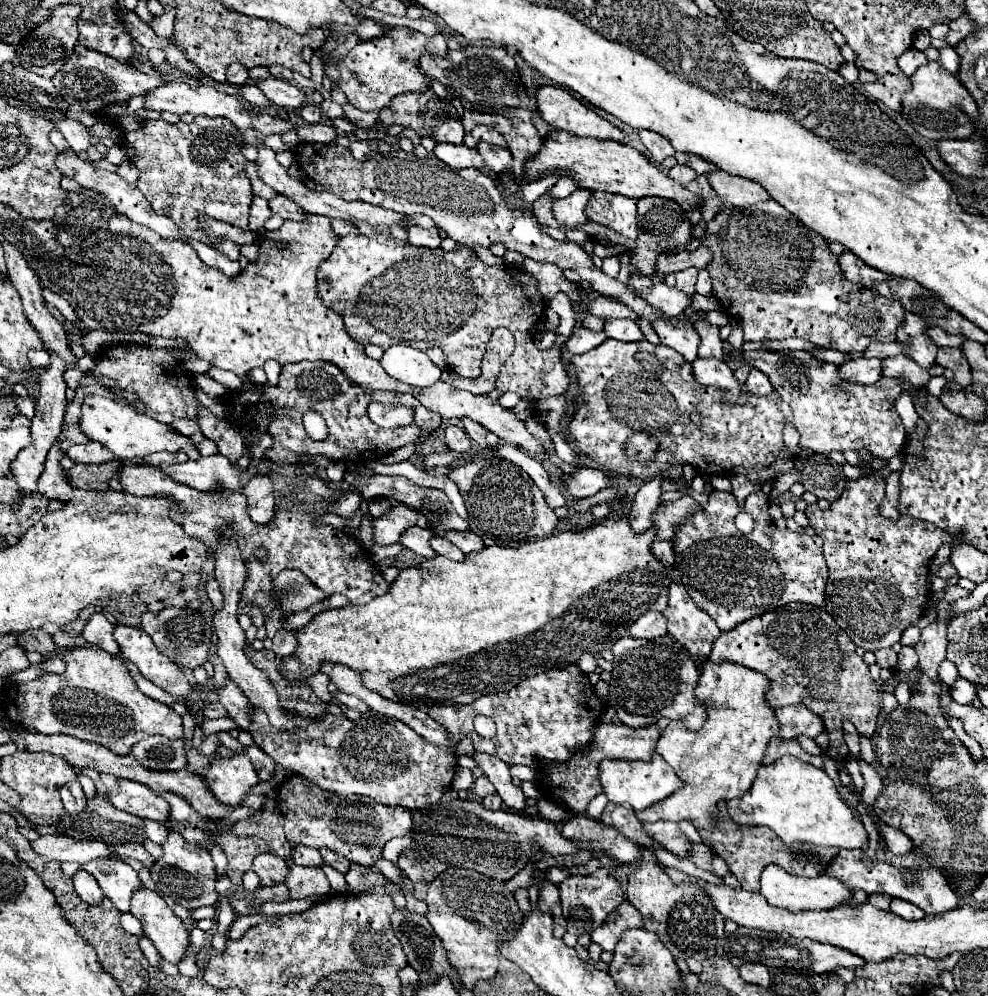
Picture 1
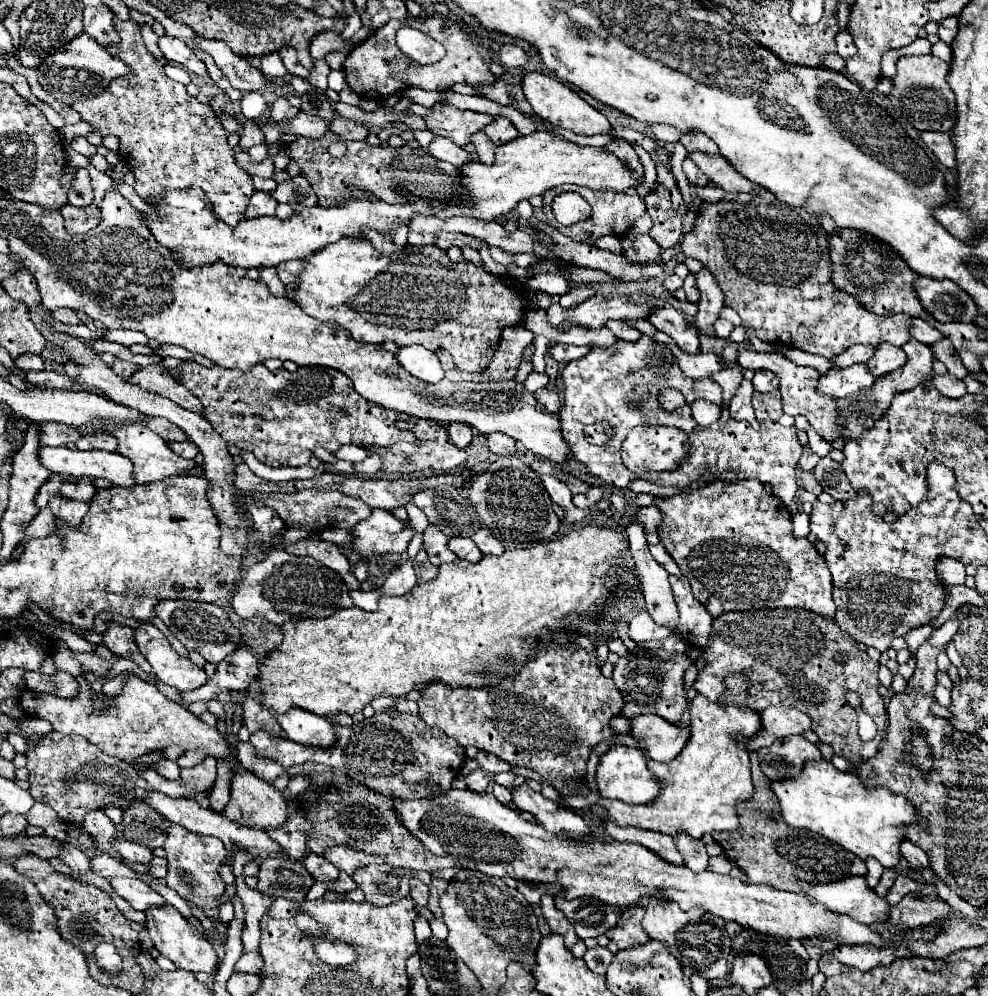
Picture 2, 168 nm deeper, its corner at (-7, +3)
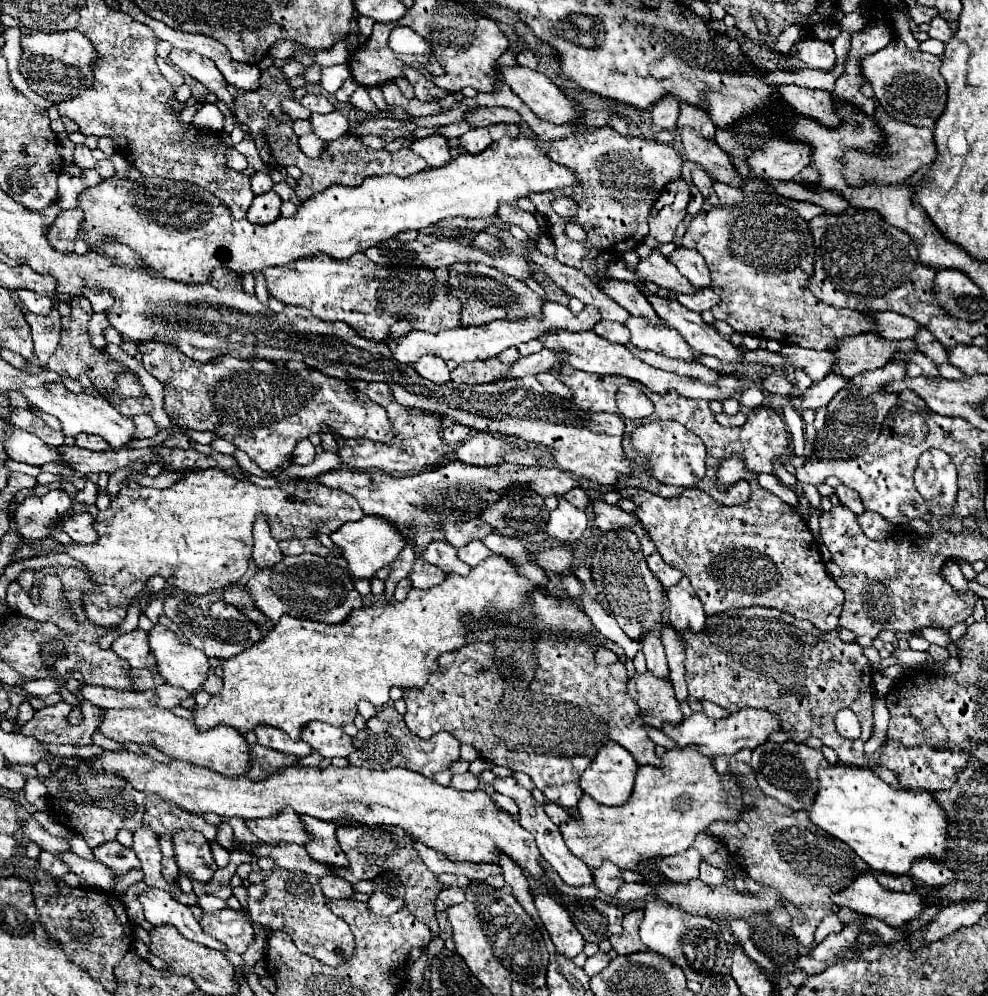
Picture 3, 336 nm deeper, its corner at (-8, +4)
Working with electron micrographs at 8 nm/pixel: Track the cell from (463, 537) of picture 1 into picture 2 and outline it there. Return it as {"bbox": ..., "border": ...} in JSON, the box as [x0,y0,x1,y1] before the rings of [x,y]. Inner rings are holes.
{"bbox":[472,529,506,555],"border":[[[480,529],[480,531],[476,531],[474,535],[472,535],[472,541],[478,545],[478,549],[482,551],[482,553],[492,553],[492,555],[502,555],[506,549],[504,549],[504,545],[490,533],[490,531],[486,531],[486,529]]]}

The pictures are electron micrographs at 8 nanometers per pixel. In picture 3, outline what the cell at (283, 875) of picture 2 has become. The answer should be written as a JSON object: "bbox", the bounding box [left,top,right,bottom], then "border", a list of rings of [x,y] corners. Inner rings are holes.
{"bbox":[247,866,355,966],"border":[[[279,866],[273,868],[265,882],[249,886],[247,912],[255,924],[261,924],[269,930],[285,930],[303,954],[309,954],[327,966],[343,964],[355,950],[355,938],[349,930],[349,924],[325,906],[319,878],[311,878],[311,874],[283,870]]]}

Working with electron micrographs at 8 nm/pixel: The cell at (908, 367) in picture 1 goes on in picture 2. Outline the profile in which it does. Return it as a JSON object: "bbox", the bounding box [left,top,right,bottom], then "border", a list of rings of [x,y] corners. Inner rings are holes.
{"bbox":[866,343,906,377],"border":[[[882,343],[882,345],[876,347],[874,355],[866,361],[866,367],[874,377],[882,377],[882,375],[902,367],[904,361],[906,361],[906,353],[902,351],[902,347]]]}

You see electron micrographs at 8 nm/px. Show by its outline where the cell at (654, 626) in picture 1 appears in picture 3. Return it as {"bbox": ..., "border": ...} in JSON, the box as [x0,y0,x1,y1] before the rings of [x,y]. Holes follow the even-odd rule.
{"bbox":[641,632,669,678],"border":[[[651,632],[651,634],[643,634],[641,638],[641,646],[643,646],[643,654],[647,658],[647,668],[659,676],[659,678],[667,678],[669,676],[669,668],[667,668],[667,658],[665,658],[665,650],[661,644],[661,638]]]}

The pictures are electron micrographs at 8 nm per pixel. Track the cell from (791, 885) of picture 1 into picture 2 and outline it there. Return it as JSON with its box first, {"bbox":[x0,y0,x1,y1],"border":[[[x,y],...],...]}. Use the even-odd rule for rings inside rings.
{"bbox":[798,877,890,925],"border":[[[850,877],[828,885],[812,885],[812,883],[798,883],[798,885],[814,901],[822,903],[834,913],[848,915],[858,923],[874,925],[888,921],[890,903],[878,897],[876,891],[868,887],[864,877]]]}

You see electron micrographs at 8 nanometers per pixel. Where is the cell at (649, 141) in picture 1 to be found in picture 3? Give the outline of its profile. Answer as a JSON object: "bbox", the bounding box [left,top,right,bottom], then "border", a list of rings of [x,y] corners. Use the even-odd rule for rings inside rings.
{"bbox":[651,96,679,132],"border":[[[671,96],[659,100],[651,110],[651,120],[661,130],[673,132],[677,128],[677,118],[679,118],[679,102]]]}

